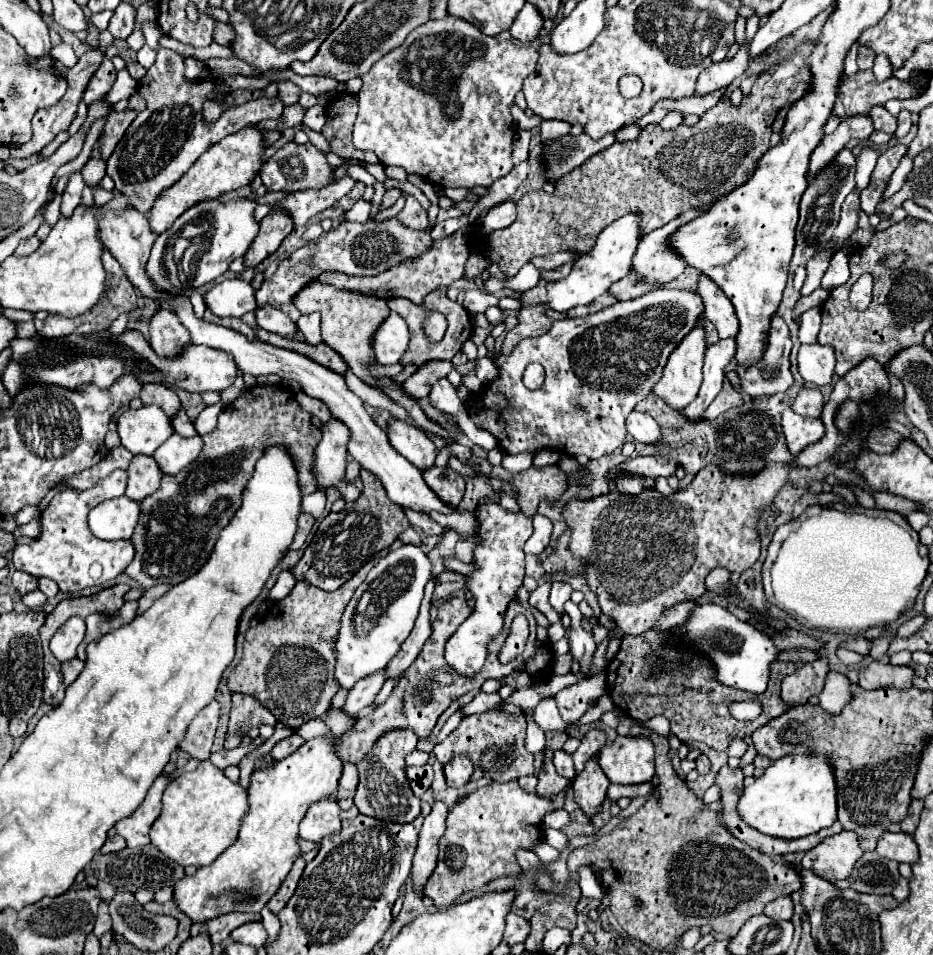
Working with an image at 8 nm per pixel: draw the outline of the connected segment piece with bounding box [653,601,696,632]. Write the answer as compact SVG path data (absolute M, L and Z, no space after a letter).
M694 601L678 603L667 610L653 627L658 632L663 632L677 625L681 625L690 617L690 612L696 606Z

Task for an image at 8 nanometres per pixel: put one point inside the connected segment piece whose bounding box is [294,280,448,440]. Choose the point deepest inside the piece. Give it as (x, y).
(349, 320)

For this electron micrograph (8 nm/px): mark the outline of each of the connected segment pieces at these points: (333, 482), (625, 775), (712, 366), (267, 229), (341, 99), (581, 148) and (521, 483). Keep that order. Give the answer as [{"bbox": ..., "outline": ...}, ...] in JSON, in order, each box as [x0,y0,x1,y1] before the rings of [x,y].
[{"bbox":[312,418,361,502],"outline":[[[332,418],[322,428],[322,440],[314,448],[312,474],[318,490],[336,488],[346,502],[354,502],[361,491],[354,484],[346,482],[346,442],[348,428],[336,418]]]},{"bbox":[600,736,654,784],"outline":[[[618,736],[614,744],[600,750],[600,768],[612,784],[644,784],[654,778],[654,744],[648,738]]]},{"bbox":[682,338,736,424],"outline":[[[732,338],[720,340],[718,344],[714,344],[706,350],[704,368],[702,368],[702,372],[704,372],[702,388],[698,392],[698,398],[682,410],[682,414],[688,422],[694,424],[694,422],[702,420],[704,410],[712,404],[712,400],[718,396],[718,392],[722,388],[724,368],[734,358],[734,354],[736,354],[736,342]]]},{"bbox":[244,212,294,268],"outline":[[[270,212],[262,222],[260,230],[250,244],[248,252],[244,254],[244,266],[246,268],[256,268],[264,258],[268,258],[280,242],[292,232],[294,224],[292,218],[286,212]]]},{"bbox":[322,94,364,158],"outline":[[[336,94],[328,102],[328,120],[322,128],[322,134],[330,142],[330,148],[334,154],[342,158],[362,158],[364,152],[354,148],[352,144],[352,126],[356,120],[356,98],[350,94]]]},{"bbox":[542,134,614,182],"outline":[[[588,134],[560,136],[556,140],[542,140],[542,162],[546,166],[546,180],[556,182],[564,174],[582,166],[590,156],[614,144],[614,134],[604,140],[592,140]]]},{"bbox":[506,466,568,516],"outline":[[[530,466],[506,482],[512,486],[516,502],[528,516],[536,514],[542,500],[548,500],[548,504],[558,502],[568,488],[566,474],[560,470],[560,466]]]}]

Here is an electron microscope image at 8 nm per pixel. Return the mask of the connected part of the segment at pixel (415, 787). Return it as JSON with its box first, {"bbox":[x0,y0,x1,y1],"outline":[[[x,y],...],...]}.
{"bbox":[406,764,432,796],"outline":[[[424,764],[420,768],[406,768],[406,776],[408,776],[408,782],[410,782],[410,788],[414,792],[414,796],[422,796],[430,784],[432,784],[432,766],[430,764]]]}

